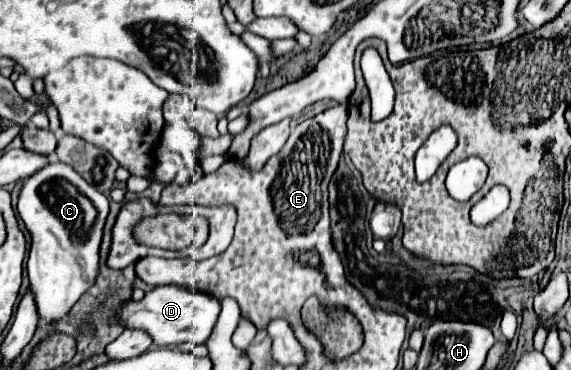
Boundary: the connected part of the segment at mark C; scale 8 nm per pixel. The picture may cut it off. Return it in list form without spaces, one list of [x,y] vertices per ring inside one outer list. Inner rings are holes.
[[[49,162],[23,182],[17,212],[31,232],[27,274],[39,320],[57,322],[95,284],[99,274],[99,248],[109,214],[109,200],[89,186],[71,166]]]

